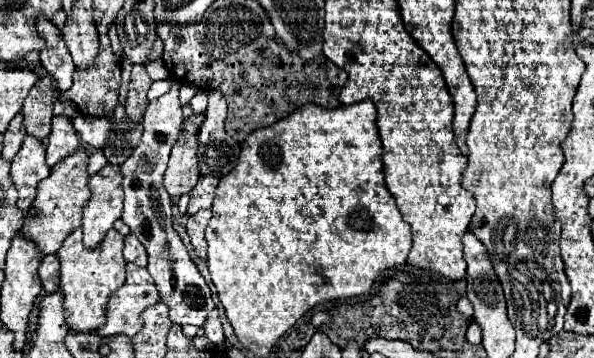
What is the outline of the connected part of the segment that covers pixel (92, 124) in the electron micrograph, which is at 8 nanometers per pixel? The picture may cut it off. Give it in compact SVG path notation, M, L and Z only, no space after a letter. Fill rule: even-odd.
M79 115L73 119L73 127L79 133L81 141L95 149L103 149L105 139L111 129L111 121L105 117L91 117L91 115Z

